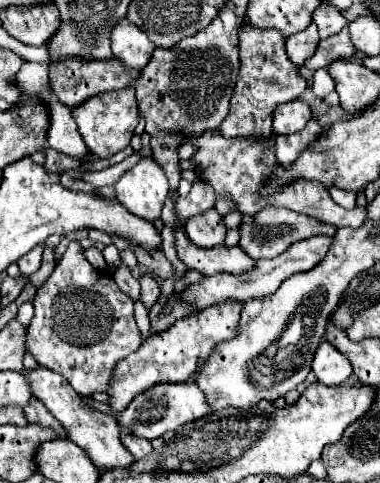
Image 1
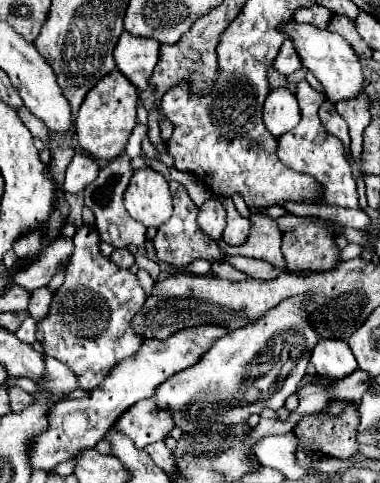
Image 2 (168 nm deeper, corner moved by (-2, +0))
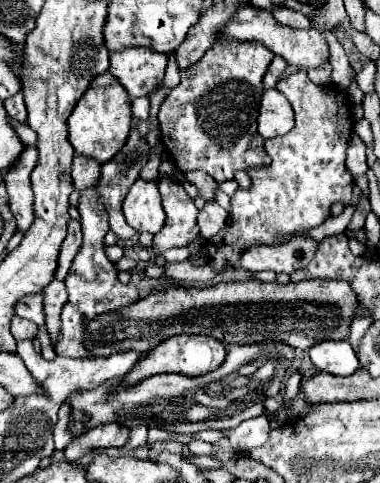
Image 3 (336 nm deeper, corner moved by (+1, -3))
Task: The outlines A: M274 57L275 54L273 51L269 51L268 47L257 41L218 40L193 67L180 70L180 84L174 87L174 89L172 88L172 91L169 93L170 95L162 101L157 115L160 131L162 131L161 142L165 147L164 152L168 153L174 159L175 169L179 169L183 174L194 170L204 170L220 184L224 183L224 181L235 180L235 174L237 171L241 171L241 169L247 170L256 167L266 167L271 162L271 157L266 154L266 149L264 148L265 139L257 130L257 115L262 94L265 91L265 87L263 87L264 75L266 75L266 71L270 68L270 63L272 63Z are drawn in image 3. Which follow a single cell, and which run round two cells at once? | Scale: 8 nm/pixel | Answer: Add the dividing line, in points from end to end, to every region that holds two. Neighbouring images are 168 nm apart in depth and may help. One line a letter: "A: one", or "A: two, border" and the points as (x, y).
A: one

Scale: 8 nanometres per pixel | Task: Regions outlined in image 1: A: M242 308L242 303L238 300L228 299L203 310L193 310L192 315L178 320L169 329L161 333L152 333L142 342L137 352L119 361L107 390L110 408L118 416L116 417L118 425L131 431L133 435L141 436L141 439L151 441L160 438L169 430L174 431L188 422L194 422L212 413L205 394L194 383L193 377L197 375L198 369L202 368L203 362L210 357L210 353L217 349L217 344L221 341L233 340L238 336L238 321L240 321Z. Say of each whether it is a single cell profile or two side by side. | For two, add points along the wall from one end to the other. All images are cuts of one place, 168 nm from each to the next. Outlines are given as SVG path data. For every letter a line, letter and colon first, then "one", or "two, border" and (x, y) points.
A: two, border (192, 378), (177, 383), (156, 383), (138, 394), (117, 415)

